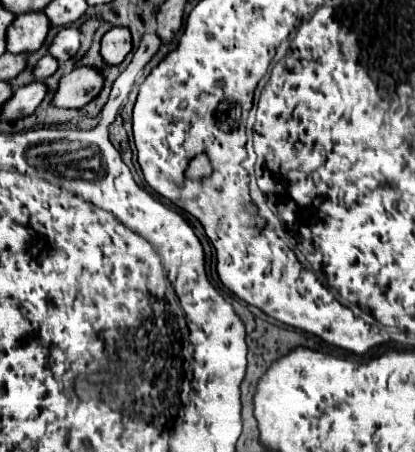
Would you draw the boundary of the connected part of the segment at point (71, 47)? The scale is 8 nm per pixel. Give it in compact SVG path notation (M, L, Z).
M78 27L60 29L60 33L54 37L54 41L50 45L50 55L54 55L58 61L66 61L66 59L74 57L80 47L80 37L82 37L82 33Z

